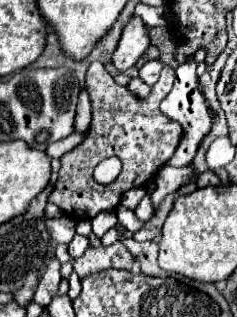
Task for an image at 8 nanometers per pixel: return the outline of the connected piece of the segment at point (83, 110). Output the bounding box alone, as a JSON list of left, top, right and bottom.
[75,90,91,132]

